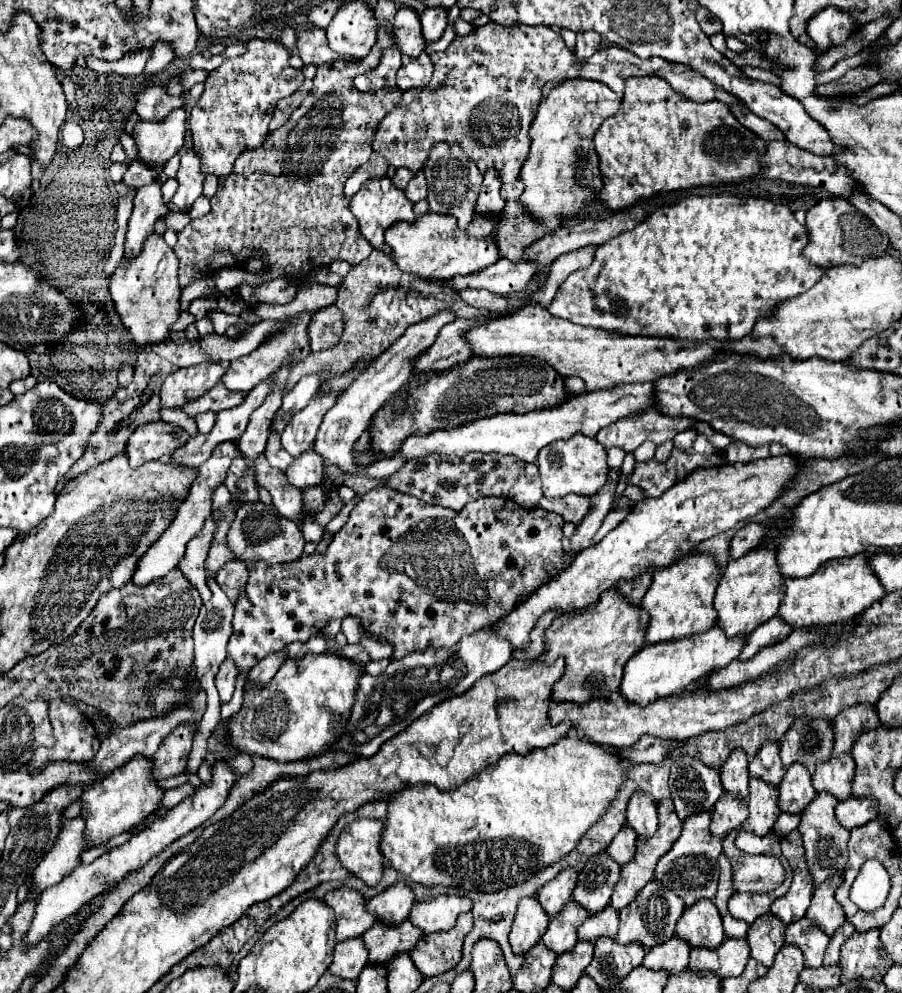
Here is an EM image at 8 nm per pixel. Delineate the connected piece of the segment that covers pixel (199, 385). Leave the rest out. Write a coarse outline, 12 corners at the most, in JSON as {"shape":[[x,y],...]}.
{"shape":[[199,363],[171,373],[161,407],[179,407],[215,387],[225,367]]}

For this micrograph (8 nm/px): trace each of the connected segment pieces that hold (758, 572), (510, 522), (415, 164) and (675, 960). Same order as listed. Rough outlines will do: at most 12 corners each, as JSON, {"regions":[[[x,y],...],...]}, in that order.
{"regions":[[[773,541],[729,561],[713,607],[727,637],[777,615]],[[375,487],[325,553],[251,565],[247,673],[331,619],[453,647],[565,569],[563,517]],[[489,21],[431,53],[373,151],[421,171],[437,143],[513,183],[547,81],[615,93],[707,77],[605,47],[579,63],[551,27]],[[673,937],[651,947],[643,965],[679,975],[689,965],[689,943]]]}

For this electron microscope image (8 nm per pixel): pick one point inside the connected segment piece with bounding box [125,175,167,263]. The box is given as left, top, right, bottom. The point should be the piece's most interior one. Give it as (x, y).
(147, 206)

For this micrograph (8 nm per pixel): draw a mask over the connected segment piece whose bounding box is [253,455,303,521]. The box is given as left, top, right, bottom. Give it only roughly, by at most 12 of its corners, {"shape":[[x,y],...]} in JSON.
{"shape":[[259,455],[257,483],[271,493],[277,511],[303,521],[303,495]]}

